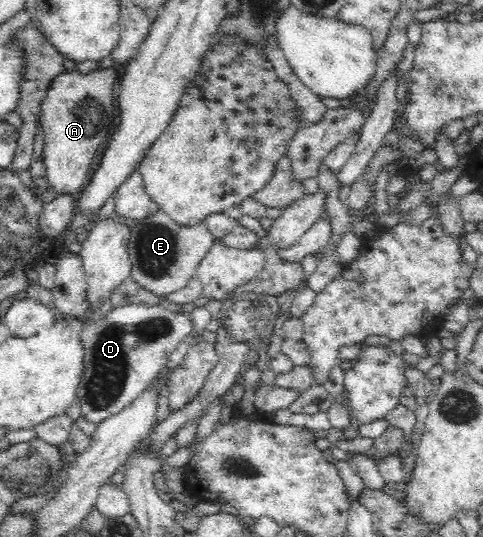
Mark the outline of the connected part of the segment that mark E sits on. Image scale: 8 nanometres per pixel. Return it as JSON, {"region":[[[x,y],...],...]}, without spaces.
{"region":[[[157,211],[149,217],[135,221],[128,253],[133,263],[130,278],[158,298],[183,289],[196,276],[199,263],[205,258],[215,243],[204,222],[193,227],[177,224],[163,211]]]}

